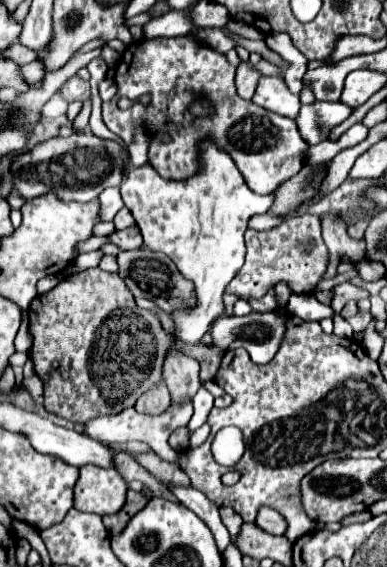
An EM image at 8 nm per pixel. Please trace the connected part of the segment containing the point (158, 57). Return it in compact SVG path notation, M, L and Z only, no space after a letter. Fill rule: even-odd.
M183 35L183 37L155 37L155 39L141 39L131 43L125 53L121 55L121 63L117 65L115 83L119 87L117 97L103 103L103 121L105 125L123 137L125 143L133 141L133 125L141 125L149 131L151 145L149 145L149 163L157 169L161 177L167 179L187 179L197 169L197 143L205 137L215 139L235 161L237 169L241 171L245 183L249 189L257 195L269 195L273 193L287 177L293 177L301 171L305 165L309 143L299 137L297 123L289 117L271 113L267 109L261 109L259 105L253 105L251 101L241 99L235 93L235 67L227 63L225 55L211 49L209 45L201 43L197 37ZM149 95L151 101L145 107L139 97ZM125 97L129 101L129 107L119 107L119 99ZM195 99L209 99L215 107L215 113L211 117L193 117L187 107Z

